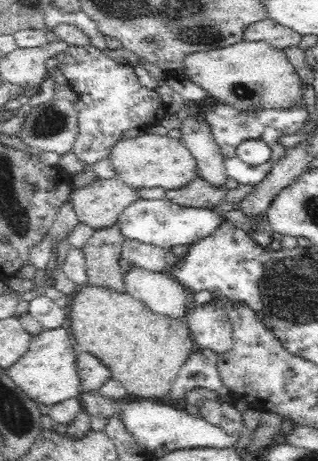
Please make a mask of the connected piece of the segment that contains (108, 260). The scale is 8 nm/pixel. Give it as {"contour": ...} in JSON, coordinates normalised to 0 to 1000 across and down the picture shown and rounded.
{"contour":[[[368,484],[296,501],[258,536],[274,575],[277,616],[396,633],[390,592],[374,579],[384,531],[396,521]]]}

